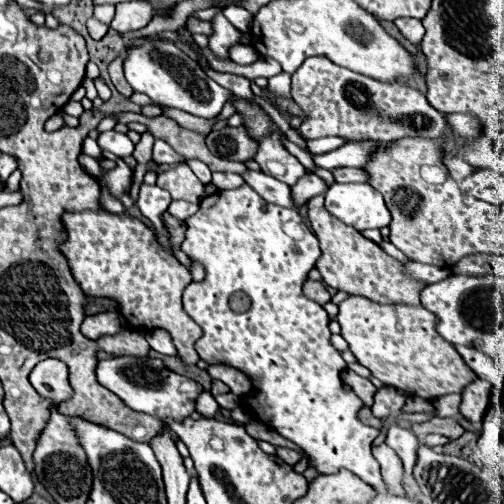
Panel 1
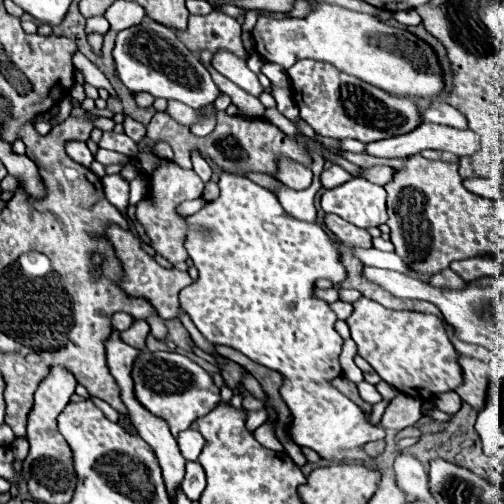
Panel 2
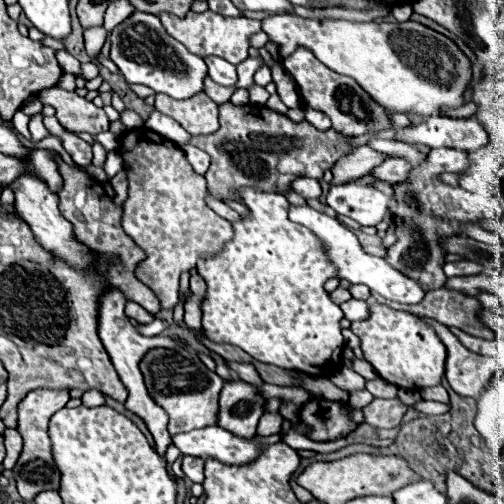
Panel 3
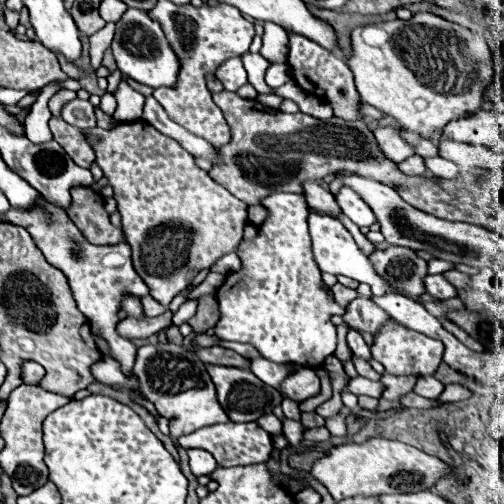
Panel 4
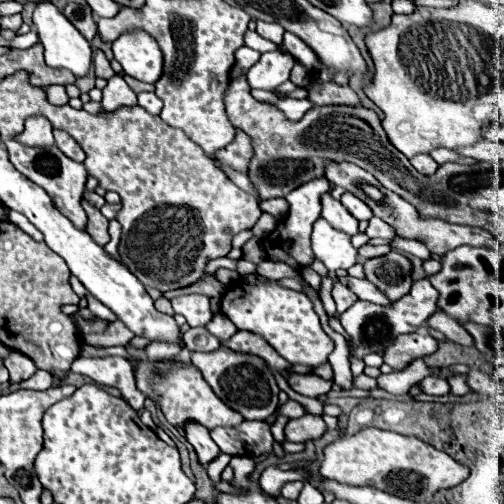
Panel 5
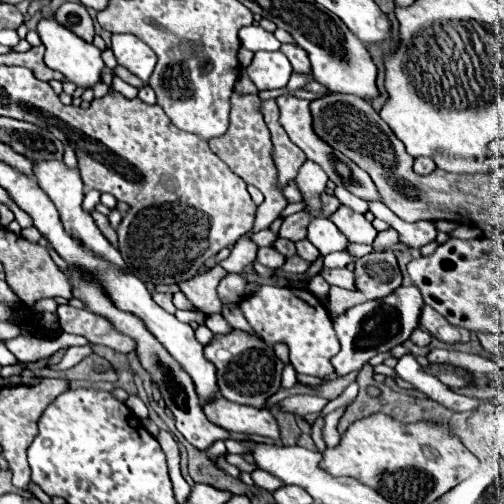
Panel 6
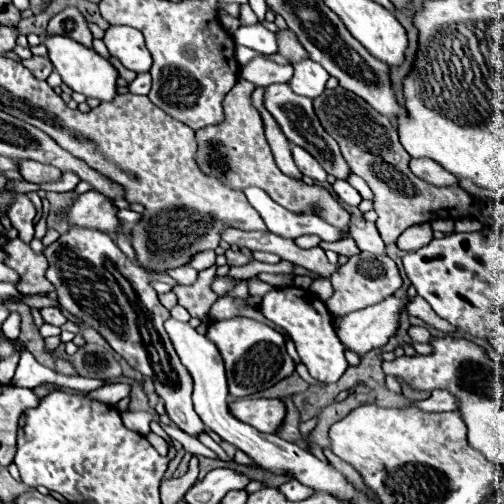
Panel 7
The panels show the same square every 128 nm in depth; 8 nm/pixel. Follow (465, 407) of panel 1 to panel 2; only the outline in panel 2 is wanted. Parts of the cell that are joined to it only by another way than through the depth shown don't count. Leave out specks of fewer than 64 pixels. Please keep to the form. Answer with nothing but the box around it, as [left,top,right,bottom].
[456,356,488,410]

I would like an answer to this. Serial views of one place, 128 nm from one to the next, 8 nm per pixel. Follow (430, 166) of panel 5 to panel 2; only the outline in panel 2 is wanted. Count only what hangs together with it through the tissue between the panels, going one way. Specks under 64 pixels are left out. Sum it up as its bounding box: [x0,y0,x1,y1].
[360,166,396,186]

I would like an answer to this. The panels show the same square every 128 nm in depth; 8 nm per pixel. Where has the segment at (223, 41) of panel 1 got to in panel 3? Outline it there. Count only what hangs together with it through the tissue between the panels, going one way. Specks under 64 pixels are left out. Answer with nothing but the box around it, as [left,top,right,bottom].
[248,84,268,106]

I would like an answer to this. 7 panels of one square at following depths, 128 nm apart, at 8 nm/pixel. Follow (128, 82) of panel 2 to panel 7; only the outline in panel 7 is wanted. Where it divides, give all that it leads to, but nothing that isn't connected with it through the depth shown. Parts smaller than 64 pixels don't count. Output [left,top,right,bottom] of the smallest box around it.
[104,26,152,74]

